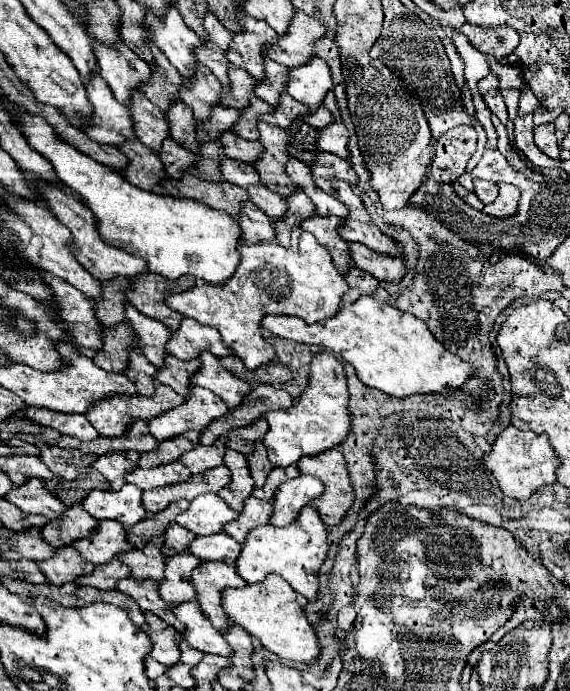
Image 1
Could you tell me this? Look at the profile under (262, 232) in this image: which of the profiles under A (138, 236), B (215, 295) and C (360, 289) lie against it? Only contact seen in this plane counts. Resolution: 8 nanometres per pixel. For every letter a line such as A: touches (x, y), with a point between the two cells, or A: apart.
A: touches (241, 230)
B: touches (257, 243)
C: apart

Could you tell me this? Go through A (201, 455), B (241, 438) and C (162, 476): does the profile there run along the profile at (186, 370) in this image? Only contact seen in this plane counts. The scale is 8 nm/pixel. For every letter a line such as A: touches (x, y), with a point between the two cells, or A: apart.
A: apart
B: apart
C: apart

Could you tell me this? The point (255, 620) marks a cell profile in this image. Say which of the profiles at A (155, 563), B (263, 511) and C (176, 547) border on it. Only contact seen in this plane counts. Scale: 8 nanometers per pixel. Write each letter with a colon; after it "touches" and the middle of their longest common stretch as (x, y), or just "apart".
A: apart
B: apart
C: apart

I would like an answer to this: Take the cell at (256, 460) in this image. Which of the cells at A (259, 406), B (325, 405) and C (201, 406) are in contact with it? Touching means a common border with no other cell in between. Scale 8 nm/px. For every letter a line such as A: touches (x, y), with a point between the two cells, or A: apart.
A: apart
B: touches (267, 454)
C: apart

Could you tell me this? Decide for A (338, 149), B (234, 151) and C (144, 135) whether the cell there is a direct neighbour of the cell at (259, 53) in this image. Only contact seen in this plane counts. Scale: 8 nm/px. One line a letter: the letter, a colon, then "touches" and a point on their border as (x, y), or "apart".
A: apart
B: apart
C: apart

